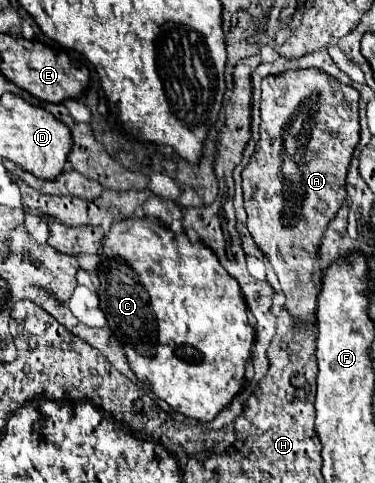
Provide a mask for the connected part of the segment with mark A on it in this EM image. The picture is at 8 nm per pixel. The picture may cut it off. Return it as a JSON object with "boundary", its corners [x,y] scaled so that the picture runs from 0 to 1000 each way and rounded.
{"boundary":[[[845,141],[765,145],[739,157],[712,157],[701,166],[696,190],[696,286],[675,323],[664,327],[664,340],[648,348],[648,406],[664,447],[659,472],[744,571],[749,600],[765,617],[765,642],[781,654],[824,667],[851,605],[829,584],[840,547],[851,538],[851,501],[861,493],[867,468],[893,451],[904,427],[915,422],[925,348],[941,323],[941,306],[957,294],[952,211],[957,190],[947,182],[909,174],[867,149],[845,149]]]}

